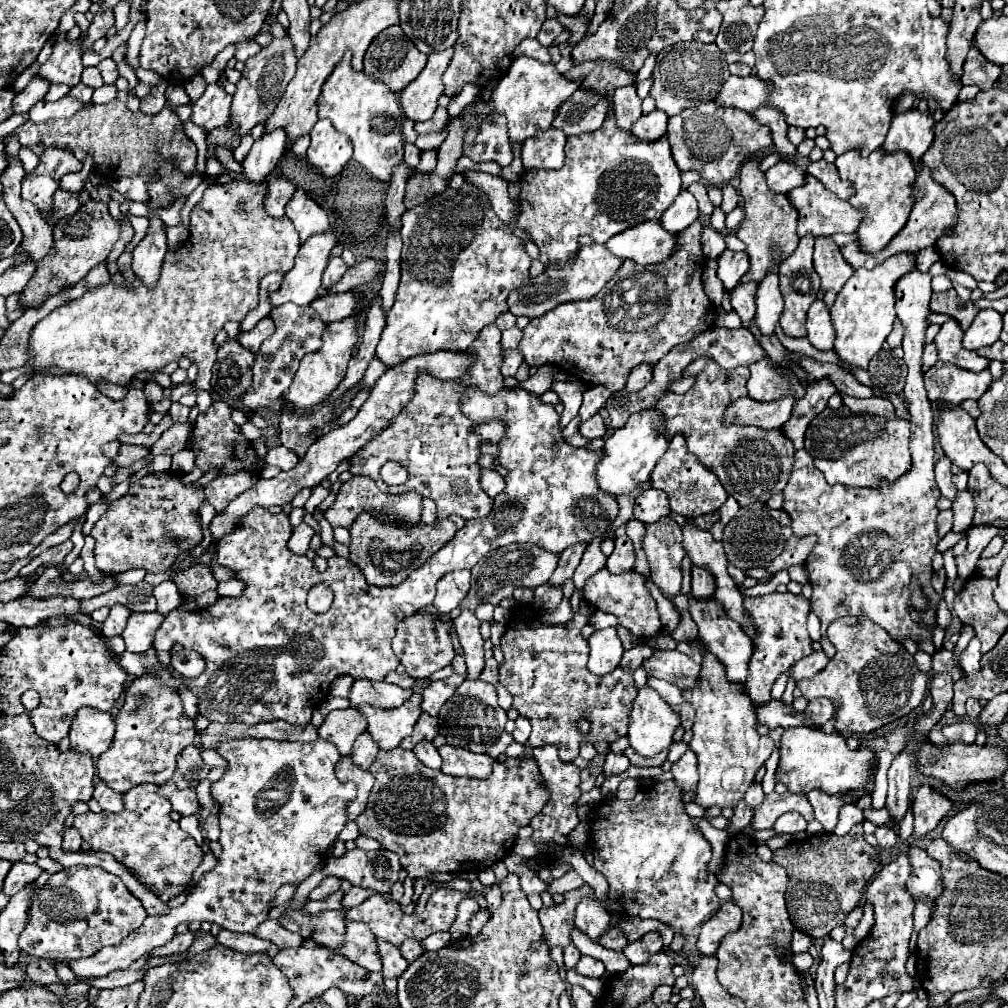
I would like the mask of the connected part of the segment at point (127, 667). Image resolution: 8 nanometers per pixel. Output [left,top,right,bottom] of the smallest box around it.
[119,648,157,676]

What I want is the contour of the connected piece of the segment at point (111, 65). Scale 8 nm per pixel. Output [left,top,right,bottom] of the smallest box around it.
[98,58,119,84]

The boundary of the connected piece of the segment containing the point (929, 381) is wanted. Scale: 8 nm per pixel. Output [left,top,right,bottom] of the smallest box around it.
[925,362,993,406]

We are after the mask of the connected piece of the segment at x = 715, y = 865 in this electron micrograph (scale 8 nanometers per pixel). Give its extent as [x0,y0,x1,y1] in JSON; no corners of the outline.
[692,818,729,873]

